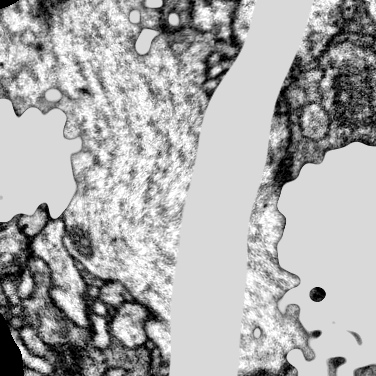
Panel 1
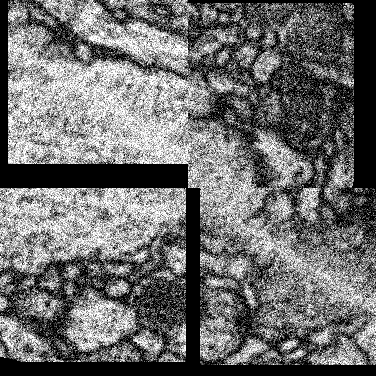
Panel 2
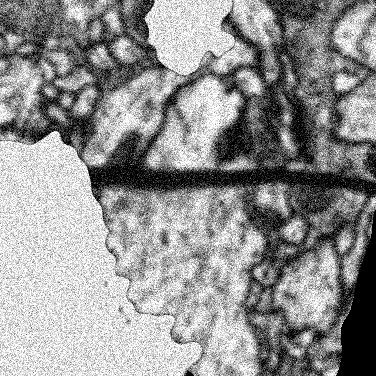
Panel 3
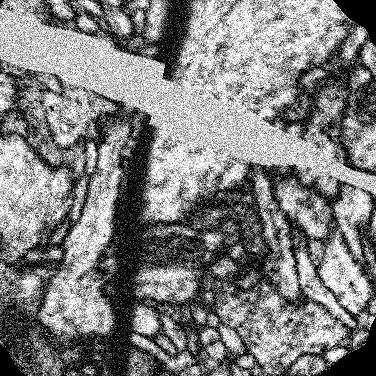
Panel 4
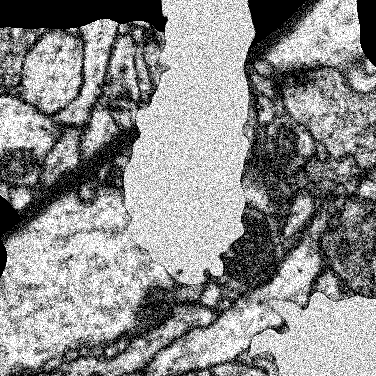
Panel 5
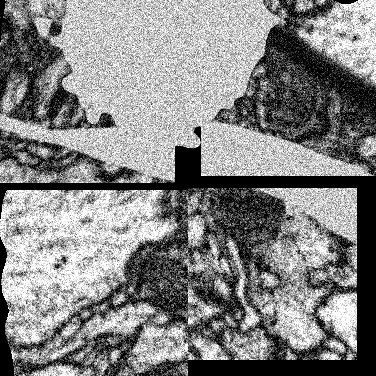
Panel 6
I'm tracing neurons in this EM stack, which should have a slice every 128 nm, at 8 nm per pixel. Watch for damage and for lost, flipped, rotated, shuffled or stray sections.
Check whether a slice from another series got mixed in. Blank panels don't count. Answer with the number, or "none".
none

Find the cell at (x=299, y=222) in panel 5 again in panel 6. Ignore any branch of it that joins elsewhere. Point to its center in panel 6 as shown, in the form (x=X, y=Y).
(x=368, y=148)

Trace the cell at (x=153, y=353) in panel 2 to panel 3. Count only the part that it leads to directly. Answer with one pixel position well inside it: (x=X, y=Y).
(x=344, y=238)

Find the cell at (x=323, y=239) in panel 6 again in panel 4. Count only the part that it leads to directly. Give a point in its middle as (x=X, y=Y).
(x=22, y=209)

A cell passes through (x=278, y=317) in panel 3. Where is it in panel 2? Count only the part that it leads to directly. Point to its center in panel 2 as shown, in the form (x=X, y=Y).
(x=52, y=281)

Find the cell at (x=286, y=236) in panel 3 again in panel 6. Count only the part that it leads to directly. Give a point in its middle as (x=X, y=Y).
(x=208, y=352)

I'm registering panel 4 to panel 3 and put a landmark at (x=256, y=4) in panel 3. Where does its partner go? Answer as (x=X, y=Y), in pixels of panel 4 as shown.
(x=61, y=325)

